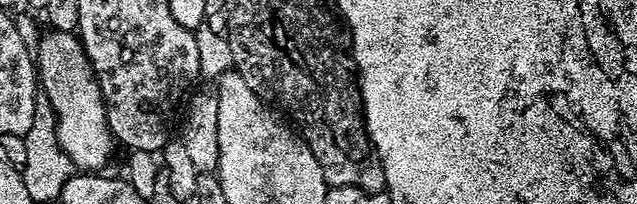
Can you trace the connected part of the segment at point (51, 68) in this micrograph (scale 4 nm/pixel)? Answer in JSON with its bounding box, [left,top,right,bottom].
[35,31,115,170]

